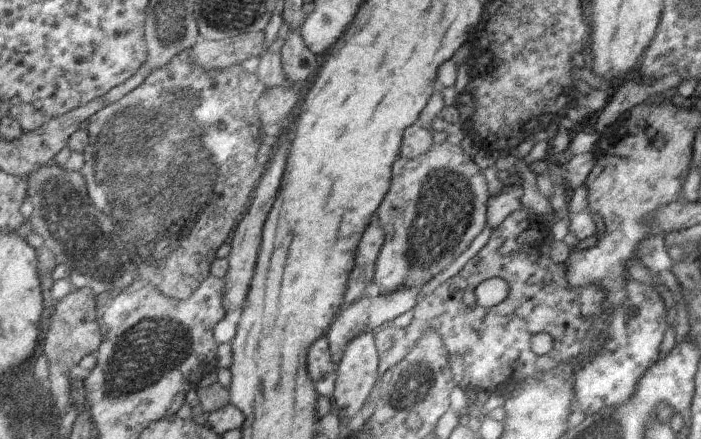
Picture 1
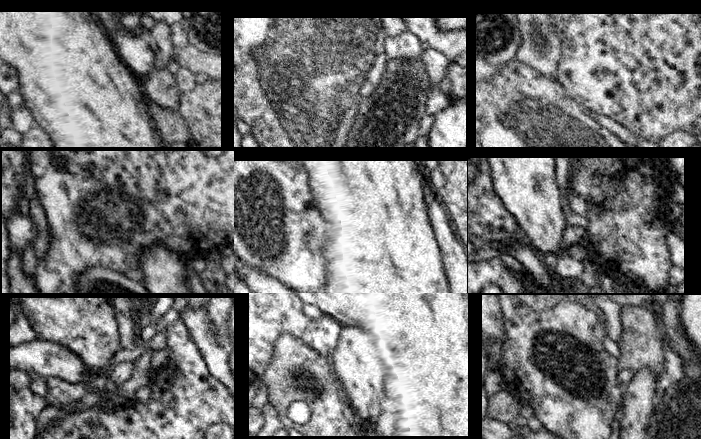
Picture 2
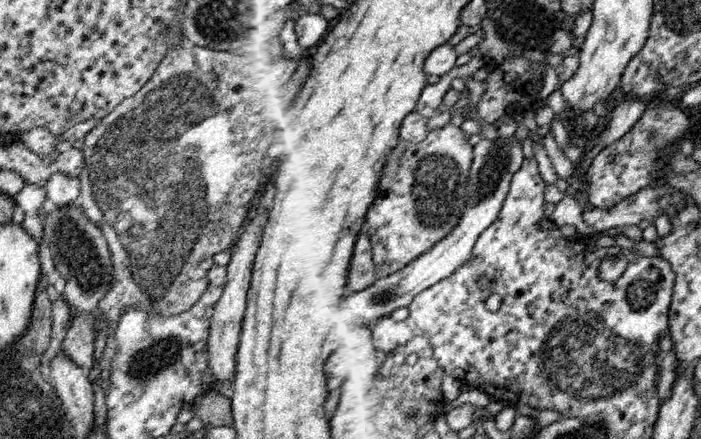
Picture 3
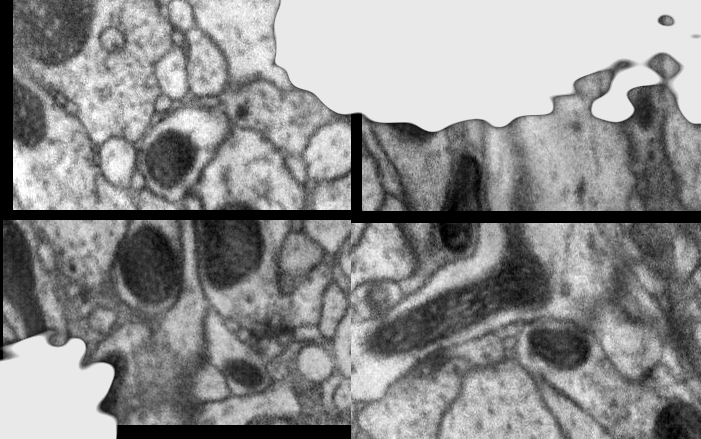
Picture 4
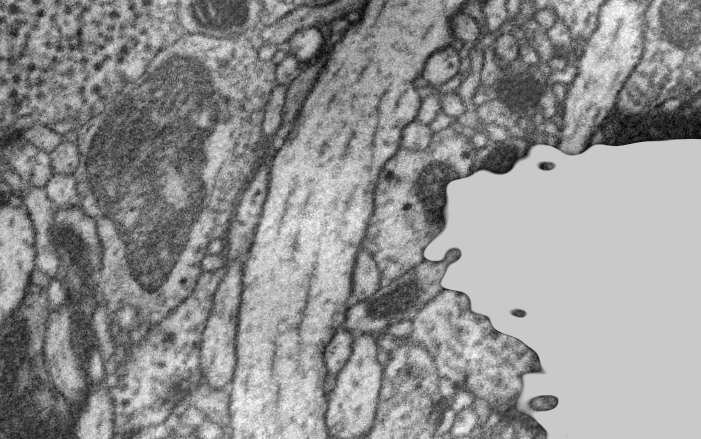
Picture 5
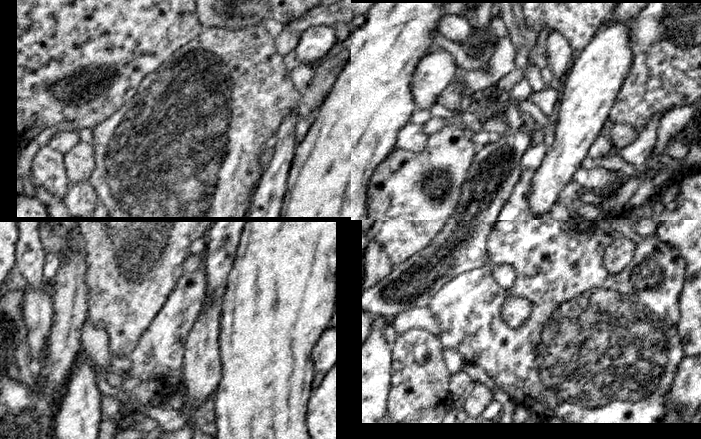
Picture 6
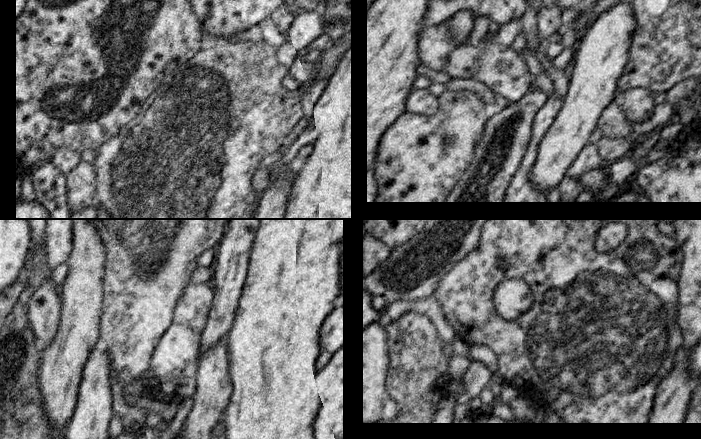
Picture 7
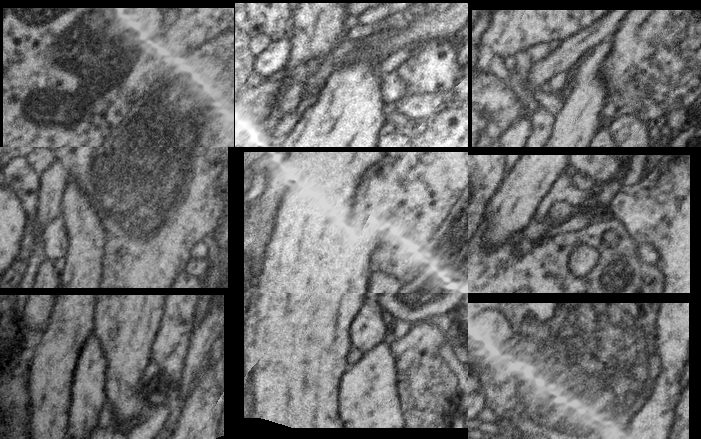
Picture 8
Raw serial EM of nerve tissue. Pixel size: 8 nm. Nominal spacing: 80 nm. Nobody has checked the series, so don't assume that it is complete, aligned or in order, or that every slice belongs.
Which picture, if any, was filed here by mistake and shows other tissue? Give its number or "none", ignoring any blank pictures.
4

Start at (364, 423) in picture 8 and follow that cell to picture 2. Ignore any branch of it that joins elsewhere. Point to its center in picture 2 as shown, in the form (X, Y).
(355, 366)

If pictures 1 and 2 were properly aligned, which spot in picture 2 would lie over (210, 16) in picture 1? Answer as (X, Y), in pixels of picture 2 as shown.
(499, 37)

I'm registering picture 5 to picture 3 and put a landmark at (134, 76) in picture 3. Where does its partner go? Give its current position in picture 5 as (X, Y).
(132, 66)

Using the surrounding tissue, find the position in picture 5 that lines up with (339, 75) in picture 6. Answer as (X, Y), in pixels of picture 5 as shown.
(322, 78)

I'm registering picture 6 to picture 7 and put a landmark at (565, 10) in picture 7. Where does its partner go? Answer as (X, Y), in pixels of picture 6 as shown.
(551, 46)

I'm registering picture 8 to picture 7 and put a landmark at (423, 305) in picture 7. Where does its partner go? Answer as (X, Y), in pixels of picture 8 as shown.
(435, 320)

